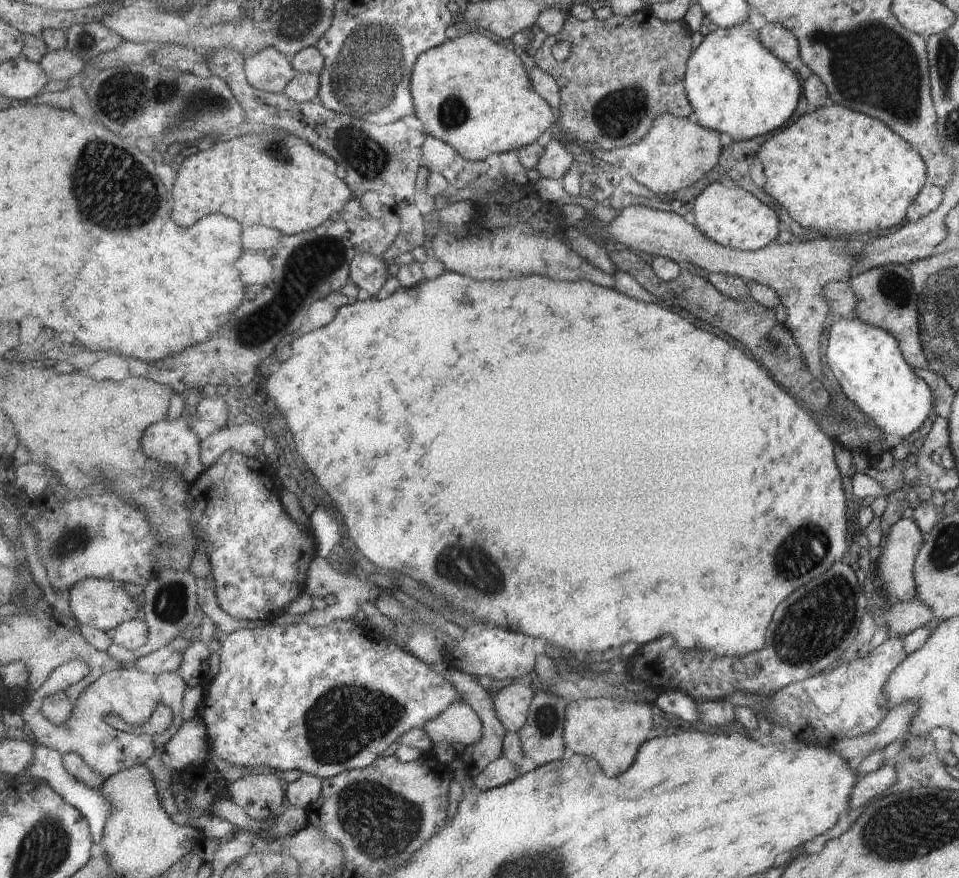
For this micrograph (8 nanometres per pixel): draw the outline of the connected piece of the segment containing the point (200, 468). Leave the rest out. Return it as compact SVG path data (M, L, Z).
M180 416L152 424L142 438L142 449L150 459L181 466L189 484L207 470L201 462L201 442L186 417Z

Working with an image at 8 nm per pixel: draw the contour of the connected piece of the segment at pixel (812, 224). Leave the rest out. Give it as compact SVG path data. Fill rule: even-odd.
M824 106L816 108L815 111L810 114L803 114L798 120L795 120L789 126L785 126L783 130L779 130L777 134L773 134L770 138L765 140L756 154L757 158L761 161L762 171L765 177L765 183L762 189L767 196L771 196L779 206L782 206L789 216L803 230L810 230L812 235L816 236L823 230L827 232L835 232L835 234L863 234L867 232L873 232L875 230L887 230L887 228L893 228L899 226L901 222L905 221L905 212L909 208L909 204L912 204L916 194L921 190L923 184L925 184L926 172L925 164L921 162L921 158L917 156L917 152L913 150L913 146L909 146L907 142L903 142L899 136L895 136L885 124L881 124L879 120L875 118L869 118L865 114L855 112L854 110L847 110L843 106Z

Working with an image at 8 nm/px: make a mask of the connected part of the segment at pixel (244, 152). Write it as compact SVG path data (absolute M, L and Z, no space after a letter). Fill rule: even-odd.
M287 130L277 134L249 133L219 141L211 148L205 148L205 152L201 152L200 148L198 153L186 158L180 166L172 190L175 204L173 220L181 222L181 226L193 226L203 216L223 212L241 224L263 224L283 234L312 231L335 214L343 212L345 204L355 197L352 187L337 176L339 166L333 157L311 148L310 144Z

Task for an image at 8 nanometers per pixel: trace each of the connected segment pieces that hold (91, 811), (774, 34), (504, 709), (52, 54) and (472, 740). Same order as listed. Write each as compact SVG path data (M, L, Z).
M37 744L34 749L35 760L33 760L33 764L26 771L27 774L32 778L42 778L59 794L64 795L73 806L79 808L85 814L85 818L88 818L89 826L92 830L93 842L99 845L100 839L104 836L104 830L109 821L109 816L111 816L111 810L113 810L111 802L101 794L101 789L87 786L85 782L77 780L77 777L73 776L65 768L63 755L60 752L40 744Z
M765 23L757 32L759 42L772 52L777 60L791 62L791 72L799 74L803 70L803 63L797 56L797 40L788 30L775 23Z
M522 683L506 684L495 695L494 701L497 716L505 728L515 734L520 734L528 722L529 710L537 696L531 686Z
M61 49L49 51L42 60L43 70L47 72L49 80L67 80L73 78L75 74L85 71L87 61L79 56L75 56L69 50Z
M457 701L435 720L427 722L424 731L433 745L459 742L468 747L481 742L483 727L482 718L473 707Z

